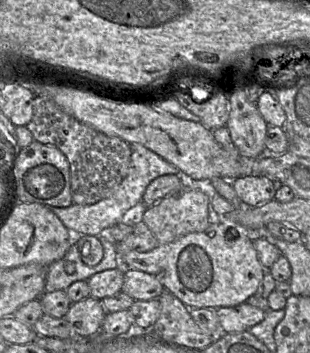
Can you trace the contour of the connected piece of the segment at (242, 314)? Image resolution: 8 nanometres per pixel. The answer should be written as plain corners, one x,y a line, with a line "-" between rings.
248,303
216,309
223,333
241,333
260,323
266,313

